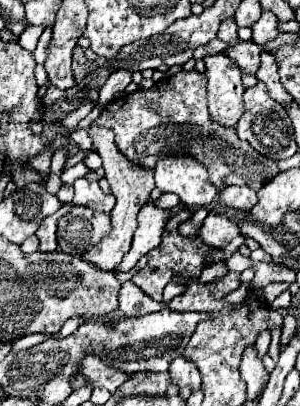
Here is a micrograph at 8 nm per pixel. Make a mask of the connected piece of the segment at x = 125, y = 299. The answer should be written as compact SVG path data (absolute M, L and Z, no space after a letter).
M129 279L121 285L121 293L119 293L119 311L125 317L141 317L145 313L153 313L163 309L163 303L151 301L147 295L143 295L143 291Z

